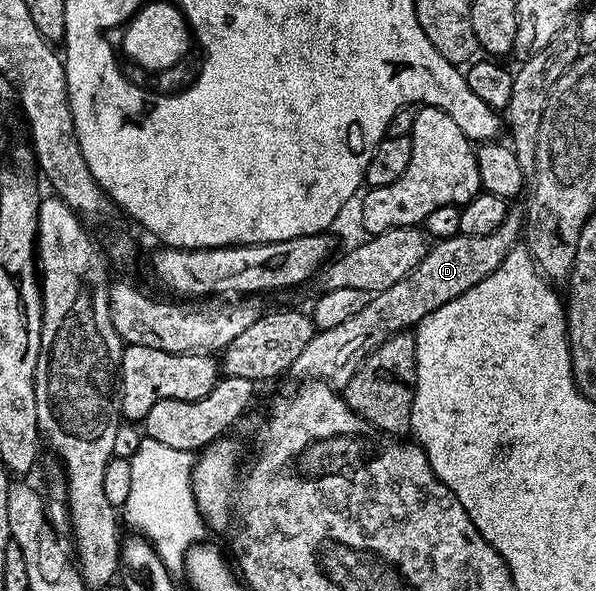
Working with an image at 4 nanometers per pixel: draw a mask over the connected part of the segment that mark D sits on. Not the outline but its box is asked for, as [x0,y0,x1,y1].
[291,209,525,389]

